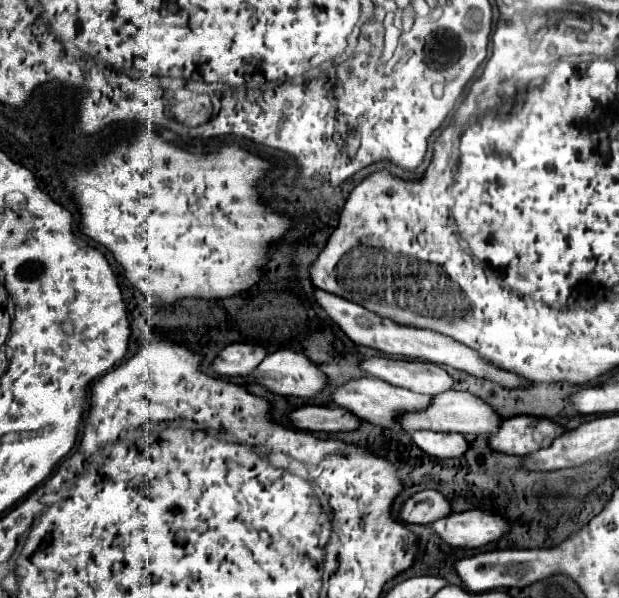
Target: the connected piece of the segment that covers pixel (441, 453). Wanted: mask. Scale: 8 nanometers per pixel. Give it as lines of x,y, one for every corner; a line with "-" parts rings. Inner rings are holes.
419,430
411,438
423,452
427,452
429,456
437,456
437,458
461,456
467,450
467,442
459,434
441,434
441,432
431,432
431,430

